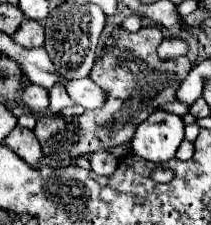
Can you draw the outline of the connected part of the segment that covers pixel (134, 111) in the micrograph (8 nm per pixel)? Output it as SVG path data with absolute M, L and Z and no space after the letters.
M115 27L111 31L111 37L115 39L113 51L103 51L89 73L93 83L105 91L107 99L101 109L87 109L79 117L75 117L75 137L79 139L77 143L69 143L71 149L67 151L67 155L71 159L131 143L139 123L143 123L159 105L173 103L177 99L175 93L193 67L187 57L157 57L157 45L163 41L163 33L159 27L143 27L137 33Z

